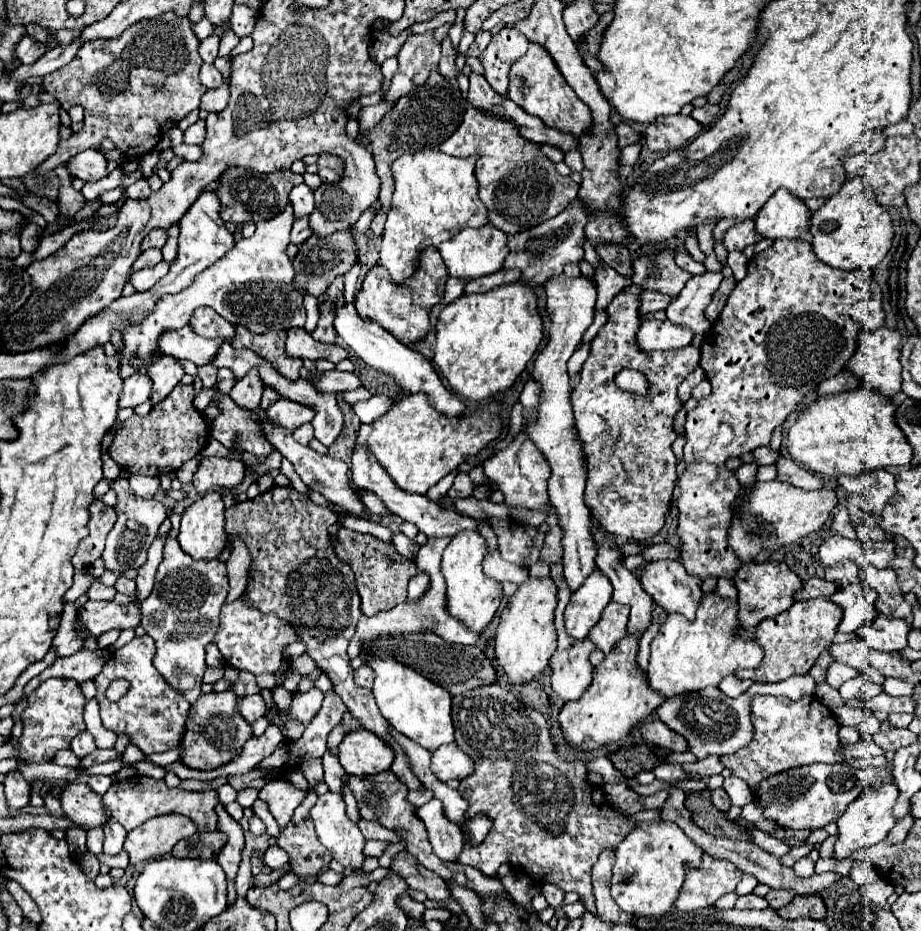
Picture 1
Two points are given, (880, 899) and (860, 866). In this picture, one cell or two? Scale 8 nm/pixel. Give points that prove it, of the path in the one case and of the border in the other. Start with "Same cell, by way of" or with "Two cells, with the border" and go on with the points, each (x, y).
Two cells, with the border (860, 888), (864, 887), (865, 885), (870, 885), (871, 883), (876, 883), (877, 881), (883, 879)

